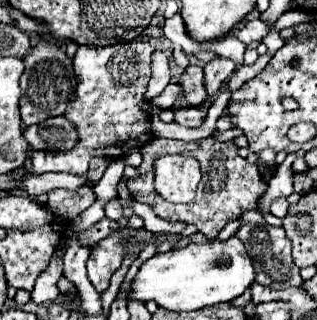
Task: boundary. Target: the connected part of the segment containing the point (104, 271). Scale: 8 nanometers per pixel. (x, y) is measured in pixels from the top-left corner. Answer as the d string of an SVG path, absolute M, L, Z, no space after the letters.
M111 234L91 248L87 260L87 276L99 294L109 288L113 272L121 266L127 254L129 254L129 240L125 234Z

